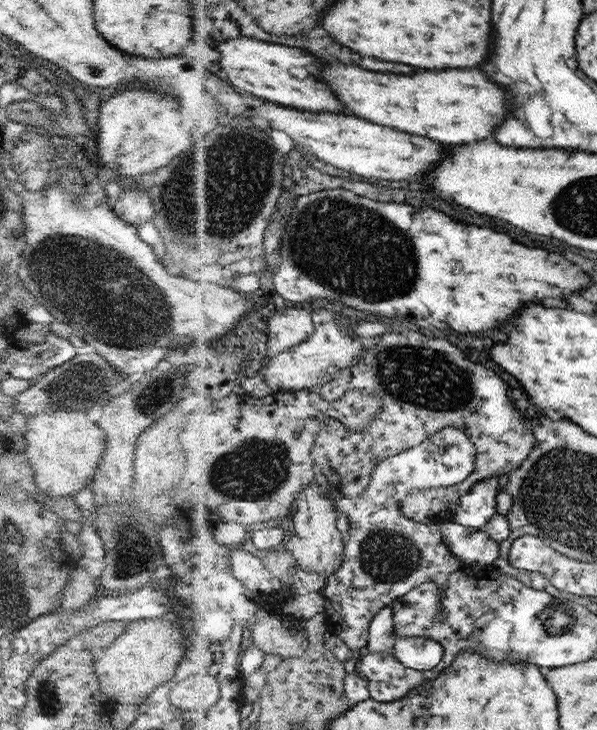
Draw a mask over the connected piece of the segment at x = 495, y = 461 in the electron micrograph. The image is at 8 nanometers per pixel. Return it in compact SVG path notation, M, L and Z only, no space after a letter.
M423 330L422 332L410 332L410 334L396 334L396 331L389 331L376 338L375 342L368 343L368 351L356 360L352 367L344 369L340 377L314 388L314 391L330 404L342 400L348 390L372 392L376 396L382 396L383 401L381 413L378 413L376 419L372 419L370 425L362 431L350 429L346 423L337 418L326 417L315 446L314 457L317 468L332 483L333 490L351 499L361 497L370 489L374 473L382 462L426 442L444 427L452 426L464 432L474 443L477 451L475 465L470 476L453 485L452 488L444 489L442 494L438 495L438 498L444 498L443 523L452 522L460 497L468 494L472 486L486 478L500 477L502 474L518 469L535 448L536 436L530 434L528 428L516 428L518 418L514 418L514 404L512 404L513 400L510 400L512 392L508 384L496 372L488 370L486 366L470 362L466 354L460 352L456 346L452 346L448 340L435 338Z

